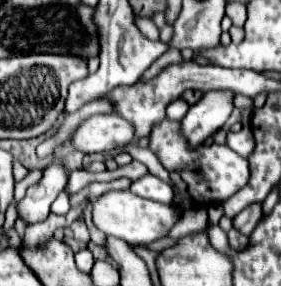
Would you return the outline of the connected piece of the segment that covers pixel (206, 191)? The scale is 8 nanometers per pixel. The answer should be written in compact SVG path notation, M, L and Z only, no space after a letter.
M163 119L159 127L151 129L149 149L157 155L157 159L169 173L181 175L181 179L187 183L187 193L197 207L219 205L227 201L233 193L237 193L241 187L245 187L249 181L247 159L237 155L227 145L217 145L217 143L213 145L201 143L199 147L195 147L195 151L191 151L191 147L187 147L187 139L179 135L179 121Z

